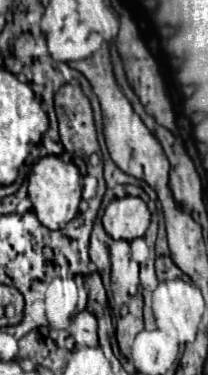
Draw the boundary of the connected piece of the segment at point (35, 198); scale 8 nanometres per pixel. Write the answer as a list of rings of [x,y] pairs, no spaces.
[[[44,156],[34,164],[30,172],[28,198],[38,220],[50,230],[60,230],[78,214],[78,206],[82,200],[82,176],[72,162],[66,164],[58,156]]]

